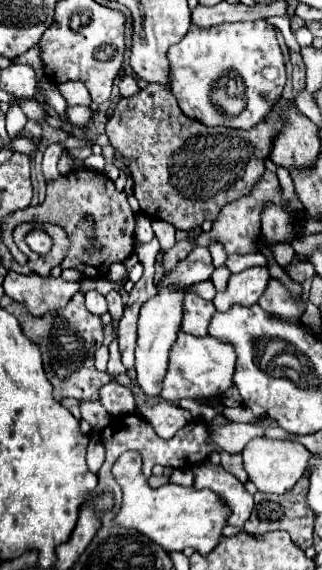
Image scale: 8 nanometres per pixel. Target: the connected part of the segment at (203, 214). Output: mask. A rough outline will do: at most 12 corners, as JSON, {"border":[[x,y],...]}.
{"border":[[146,84],[106,122],[146,216],[176,230],[248,196],[274,112],[204,126]]}

